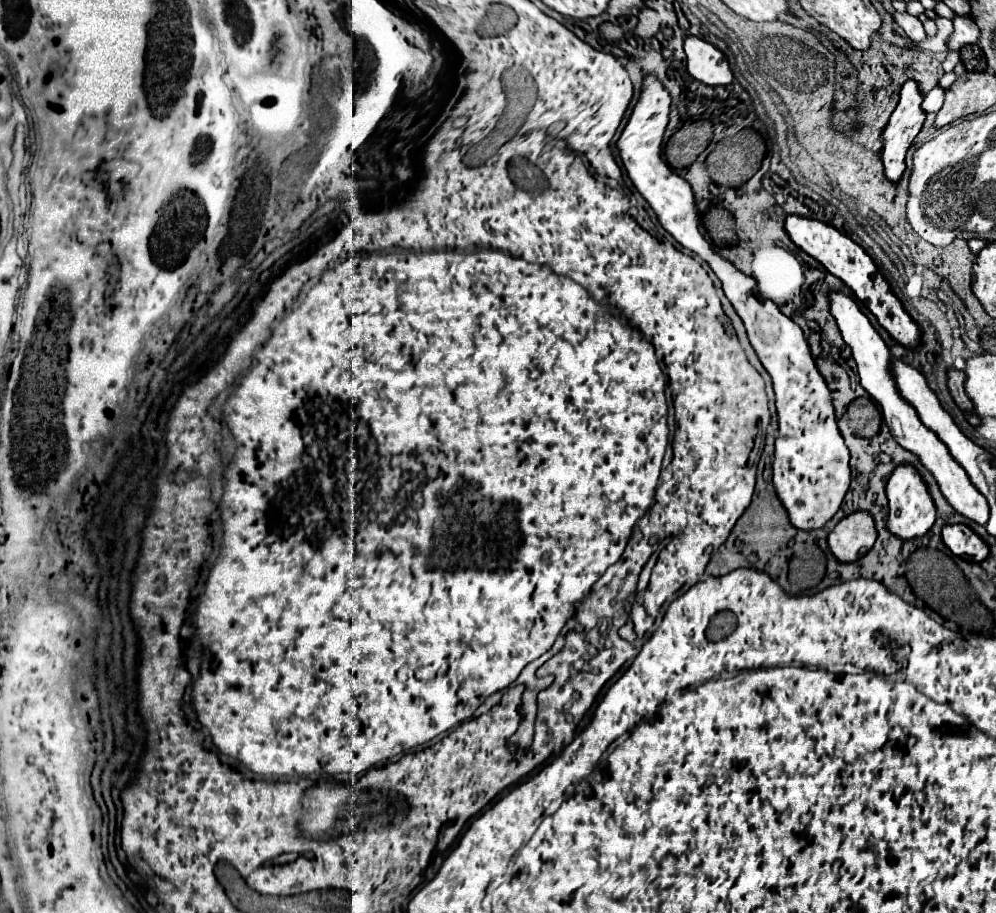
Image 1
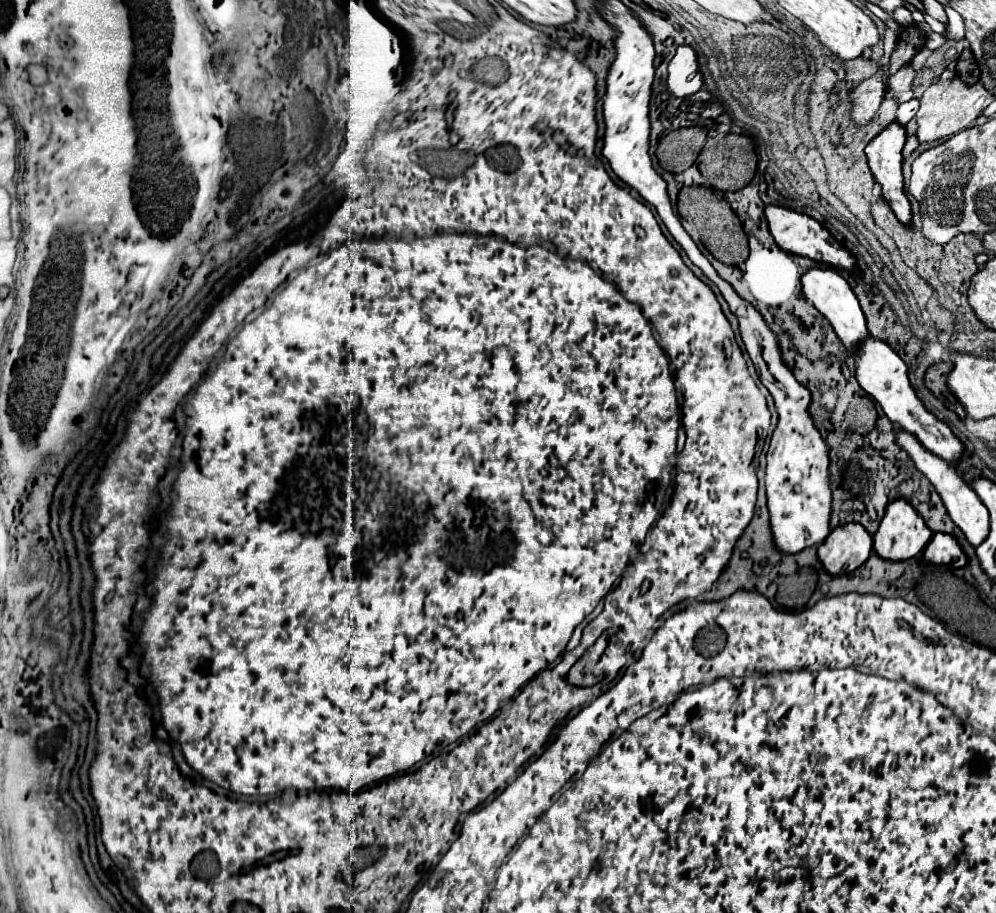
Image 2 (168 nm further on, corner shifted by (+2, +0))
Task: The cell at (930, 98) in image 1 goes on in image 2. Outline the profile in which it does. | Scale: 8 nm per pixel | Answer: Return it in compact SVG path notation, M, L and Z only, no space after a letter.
M914 98L914 100L910 100L910 102L904 102L904 104L900 104L894 120L900 122L900 124L908 124L908 122L916 116L918 110L920 110L920 100L918 100L918 98Z

